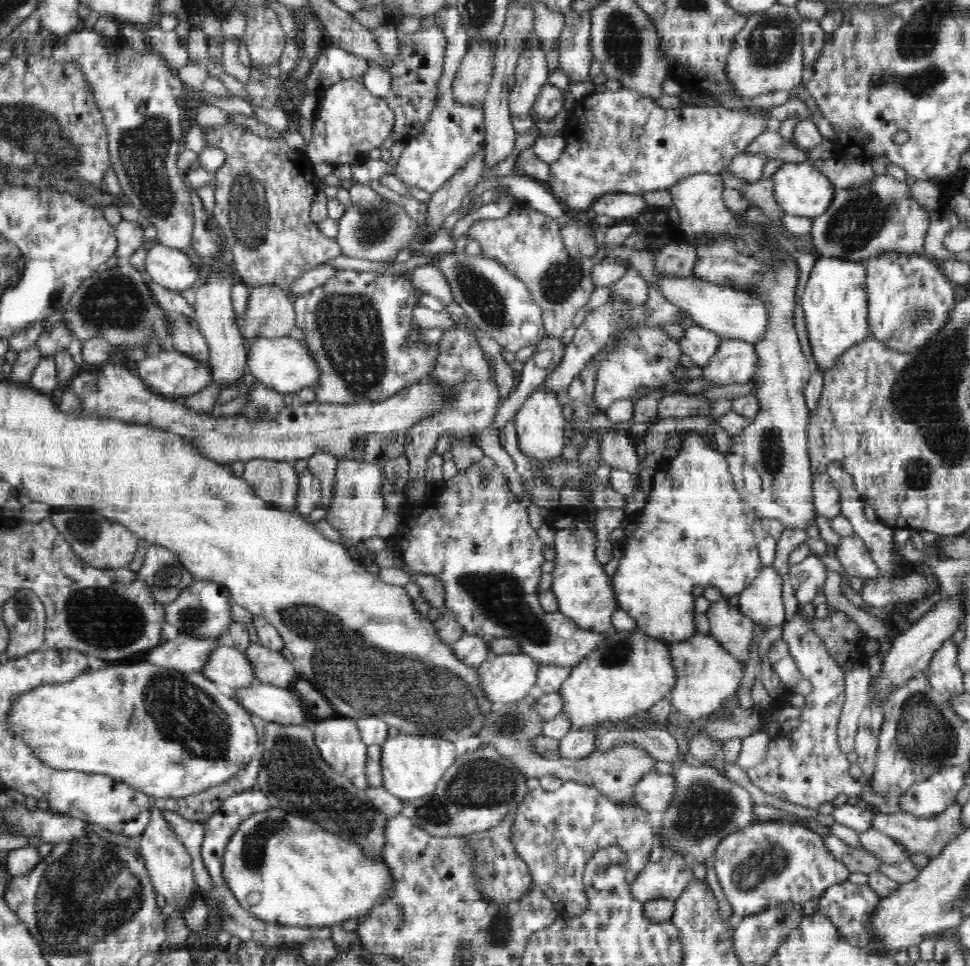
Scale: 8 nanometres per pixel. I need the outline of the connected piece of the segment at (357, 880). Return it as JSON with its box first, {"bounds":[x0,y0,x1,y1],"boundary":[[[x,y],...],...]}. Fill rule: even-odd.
{"bounds":[222,808,390,927],"boundary":[[[278,808],[258,812],[243,820],[227,842],[222,859],[222,878],[238,904],[256,918],[277,925],[295,927],[330,927],[354,917],[363,918],[390,892],[389,868],[381,858],[365,858],[361,844],[345,840],[316,824],[286,814]]]}

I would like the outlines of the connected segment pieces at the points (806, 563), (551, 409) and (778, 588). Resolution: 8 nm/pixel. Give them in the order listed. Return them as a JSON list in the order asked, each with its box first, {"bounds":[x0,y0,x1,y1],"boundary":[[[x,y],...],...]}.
[{"bounds":[788,556,828,608],"boundary":[[[808,556],[799,564],[790,565],[788,580],[802,608],[811,606],[816,596],[823,592],[828,570],[816,556]]]},{"bounds":[515,387,566,461],"boundary":[[[544,387],[536,389],[515,414],[515,430],[517,444],[522,453],[534,457],[538,461],[560,457],[565,447],[564,429],[566,418],[562,413],[562,405],[558,403],[557,393]]]},{"bounds":[738,566,786,626],"boundary":[[[773,566],[763,567],[760,575],[739,596],[738,608],[756,624],[783,626],[786,613],[783,604],[783,580]]]}]

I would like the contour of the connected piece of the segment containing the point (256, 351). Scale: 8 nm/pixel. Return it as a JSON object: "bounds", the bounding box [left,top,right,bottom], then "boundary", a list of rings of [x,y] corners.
{"bounds":[247,337,320,393],"boundary":[[[258,337],[247,344],[247,369],[263,385],[281,393],[297,392],[318,384],[320,367],[306,343],[290,337]]]}

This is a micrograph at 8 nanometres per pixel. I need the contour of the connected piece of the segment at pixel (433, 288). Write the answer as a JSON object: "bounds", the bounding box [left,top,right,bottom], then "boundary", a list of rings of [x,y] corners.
{"bounds":[404,263,457,304],"boundary":[[[435,263],[416,267],[404,275],[412,281],[416,289],[420,288],[424,293],[438,297],[444,304],[457,304],[445,274]]]}

